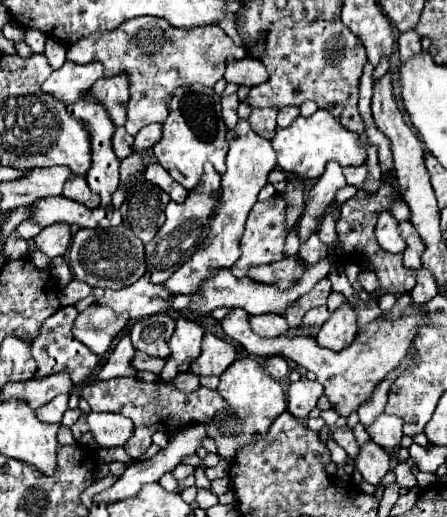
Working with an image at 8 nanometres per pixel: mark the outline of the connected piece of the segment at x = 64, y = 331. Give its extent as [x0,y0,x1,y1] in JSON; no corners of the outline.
[32,306,100,386]

